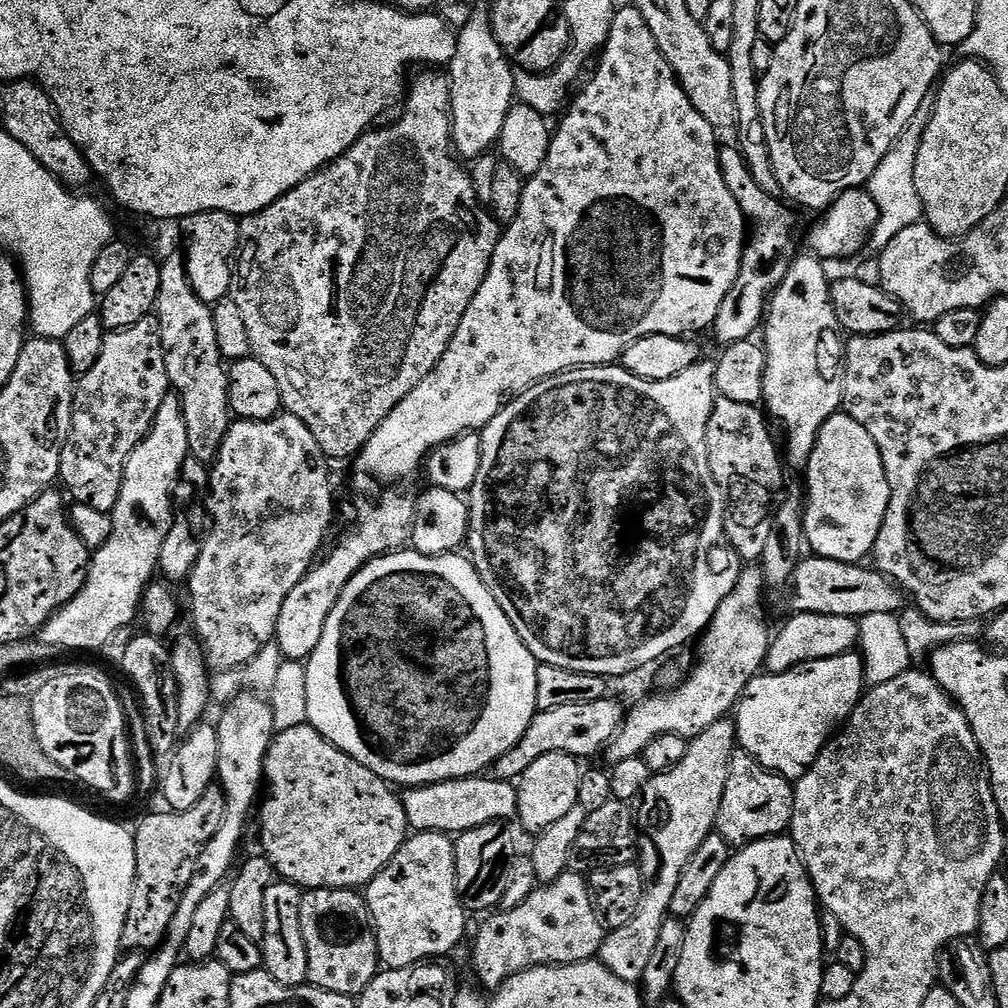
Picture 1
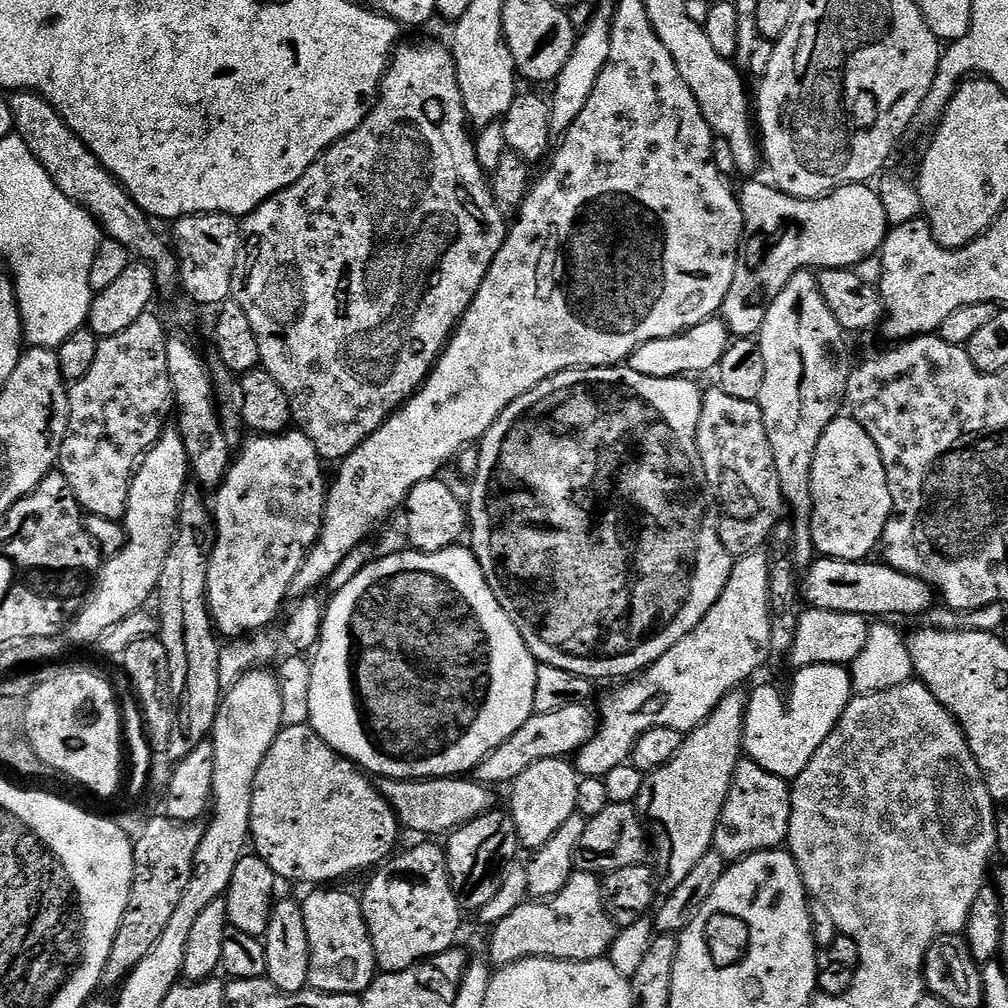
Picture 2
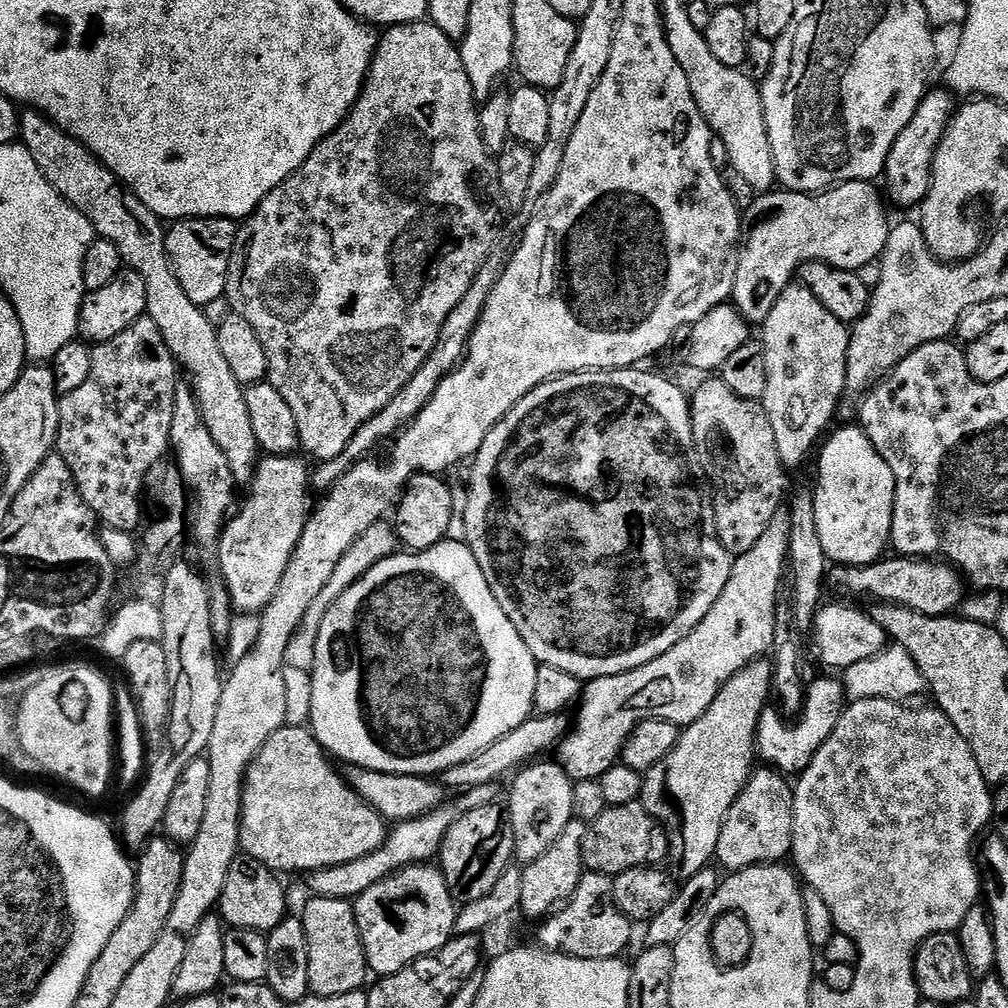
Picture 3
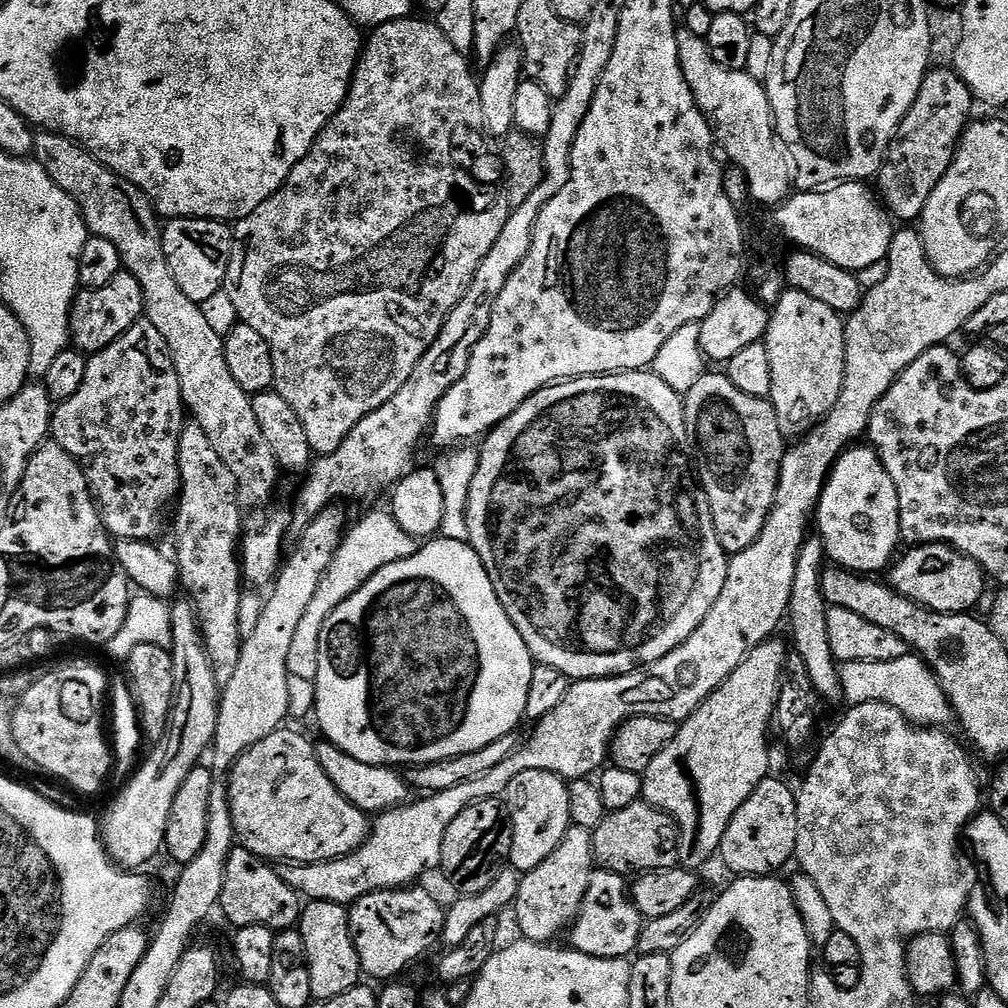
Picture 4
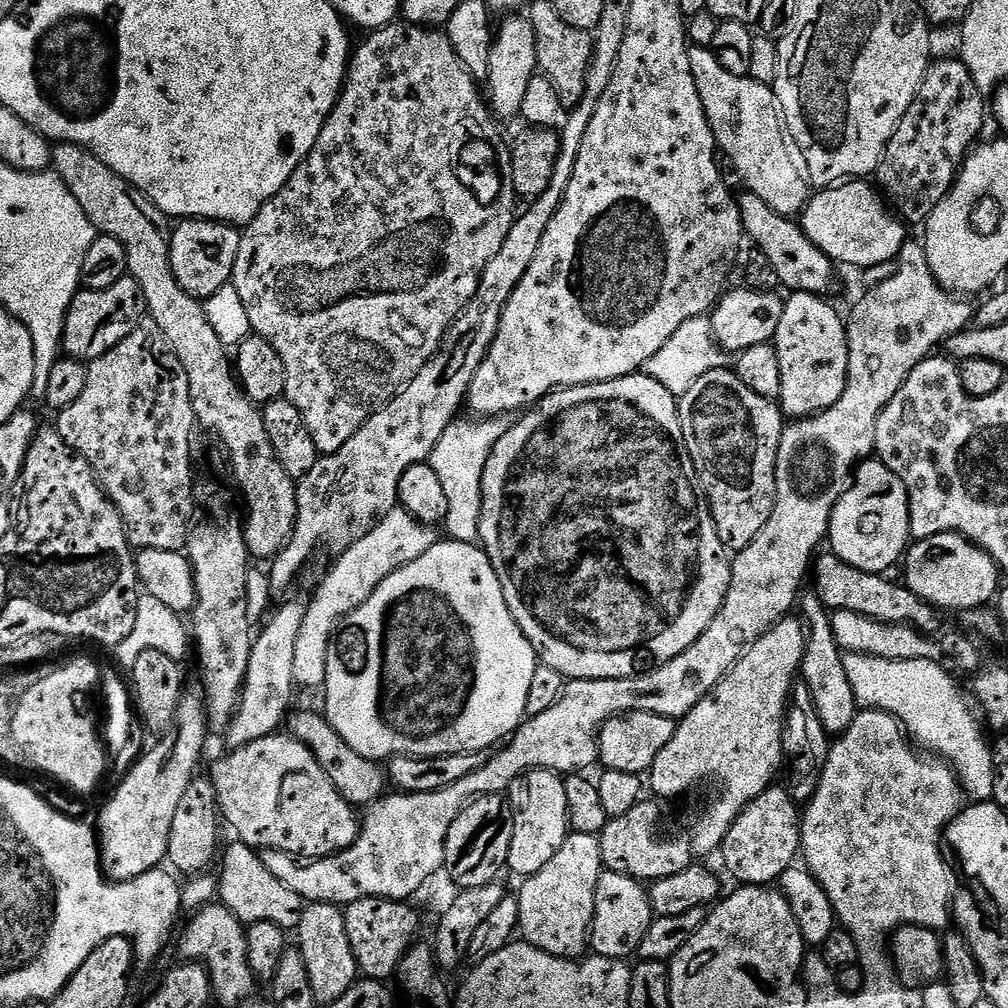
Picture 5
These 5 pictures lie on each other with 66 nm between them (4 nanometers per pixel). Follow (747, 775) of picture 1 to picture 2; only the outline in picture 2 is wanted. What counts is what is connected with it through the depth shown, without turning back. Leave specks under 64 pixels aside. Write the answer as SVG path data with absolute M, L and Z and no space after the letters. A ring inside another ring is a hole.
M741 759L732 777L732 789L716 824L714 850L725 862L745 860L759 852L771 852L787 845L792 813L792 790L789 781L762 770L754 761Z

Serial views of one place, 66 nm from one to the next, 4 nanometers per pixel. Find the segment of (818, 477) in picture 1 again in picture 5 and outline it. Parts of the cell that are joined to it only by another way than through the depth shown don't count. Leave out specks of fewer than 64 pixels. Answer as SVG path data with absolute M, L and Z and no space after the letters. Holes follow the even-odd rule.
M878 458L865 459L855 472L856 481L844 493L841 491L832 505L826 540L842 562L863 572L884 574L887 568L901 563L910 544L908 491Z

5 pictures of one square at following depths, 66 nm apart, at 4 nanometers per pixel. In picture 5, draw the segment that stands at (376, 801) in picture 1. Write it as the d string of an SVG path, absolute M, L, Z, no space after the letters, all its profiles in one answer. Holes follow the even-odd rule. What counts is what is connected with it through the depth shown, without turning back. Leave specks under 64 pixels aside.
M273 734L270 736L263 736L258 738L254 742L250 742L246 746L241 748L233 748L227 754L229 756L224 756L216 765L212 768L212 773L210 773L210 779L214 790L216 791L216 803L218 805L219 815L237 832L239 843L249 844L251 848L257 850L263 850L269 848L270 850L280 850L286 854L297 858L303 858L305 861L317 860L323 856L332 856L336 852L343 852L344 849L350 847L352 843L355 842L356 836L360 833L361 825L358 823L358 816L354 813L353 805L347 804L342 798L342 794L338 794L338 790L334 786L334 782L330 782L330 778L326 774L326 770L322 770L320 763L314 758L314 754L306 747L303 742L296 739L295 736L291 734Z

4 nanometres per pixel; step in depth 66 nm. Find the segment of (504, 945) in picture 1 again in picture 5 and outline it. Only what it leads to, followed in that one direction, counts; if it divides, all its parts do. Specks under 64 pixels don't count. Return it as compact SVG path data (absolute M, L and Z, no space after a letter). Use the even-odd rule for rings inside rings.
M601 871L590 925L590 948L595 955L622 961L627 961L628 956L635 957L653 919L648 893L641 881L617 872Z

